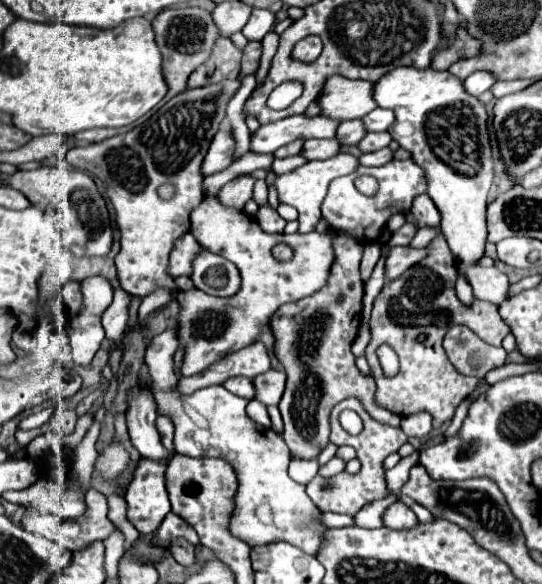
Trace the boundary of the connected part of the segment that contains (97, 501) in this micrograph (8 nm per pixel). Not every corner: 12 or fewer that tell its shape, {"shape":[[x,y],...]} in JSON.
{"shape":[[90,489],[86,513],[60,521],[54,515],[24,517],[22,527],[54,543],[82,551],[106,541],[116,525],[108,499]]}

